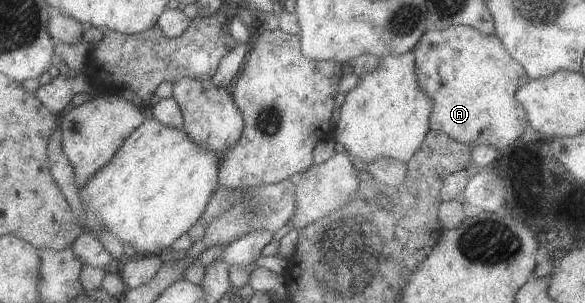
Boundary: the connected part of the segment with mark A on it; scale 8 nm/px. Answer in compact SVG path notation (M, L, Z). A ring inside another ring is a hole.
M455 25L438 31L429 26L427 32L414 48L418 84L432 100L430 128L444 132L450 139L463 143L472 149L483 146L505 148L517 140L529 126L528 116L517 100L516 92L531 78L495 35L486 35L467 25Z

